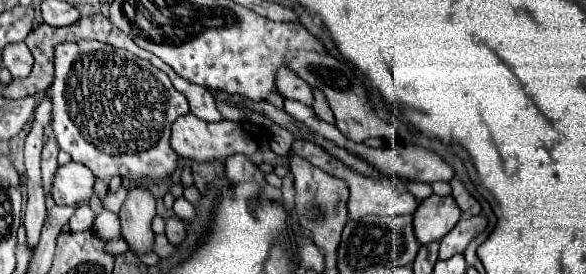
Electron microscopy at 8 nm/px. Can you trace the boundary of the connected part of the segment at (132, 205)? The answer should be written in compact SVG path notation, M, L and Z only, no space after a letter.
M132 184L118 216L122 224L122 236L126 238L130 252L134 252L136 256L152 250L154 232L150 228L150 222L154 214L156 214L156 200L152 192L144 186Z

